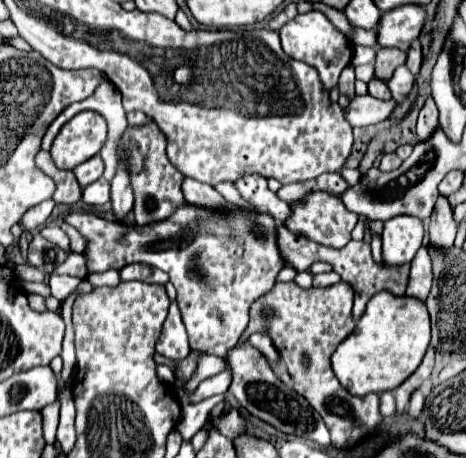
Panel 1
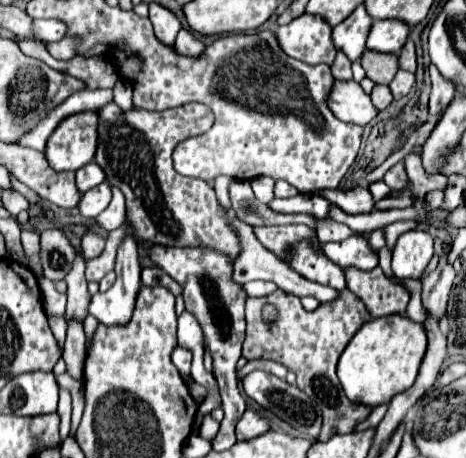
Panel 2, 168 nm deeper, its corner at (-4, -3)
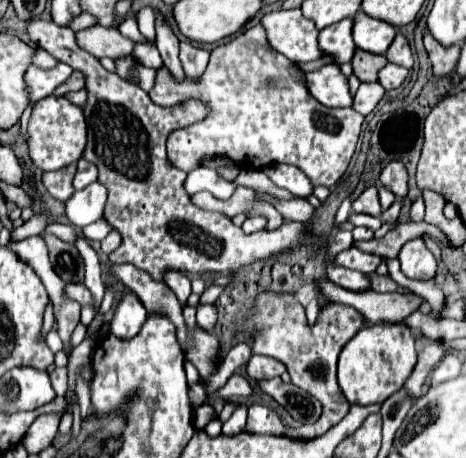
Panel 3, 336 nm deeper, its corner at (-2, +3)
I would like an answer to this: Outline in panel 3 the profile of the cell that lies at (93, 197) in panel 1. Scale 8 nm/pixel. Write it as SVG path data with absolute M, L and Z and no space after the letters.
M94 182L84 190L74 192L72 198L66 202L68 220L78 228L84 228L100 220L106 206L106 196L108 196L106 186L102 186L100 182Z

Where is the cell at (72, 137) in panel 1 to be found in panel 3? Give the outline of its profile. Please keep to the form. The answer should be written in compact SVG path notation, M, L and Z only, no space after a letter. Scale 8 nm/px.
M66 96L42 98L36 104L34 114L28 122L28 134L30 134L28 152L30 152L30 158L36 168L40 168L42 172L66 168L66 166L74 164L76 160L80 160L82 152L86 148L84 112L82 112L82 108L78 108L76 104L66 100Z

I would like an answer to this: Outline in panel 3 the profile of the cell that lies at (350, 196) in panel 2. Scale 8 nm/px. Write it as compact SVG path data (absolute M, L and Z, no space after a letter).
M374 186L366 188L354 202L352 202L352 210L354 212L362 212L362 214L370 214L370 216L380 216L382 208L378 202L378 190Z

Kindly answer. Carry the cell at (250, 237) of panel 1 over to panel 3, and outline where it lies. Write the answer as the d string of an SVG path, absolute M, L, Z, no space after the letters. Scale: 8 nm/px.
M238 404L236 410L232 412L230 420L224 422L222 426L222 434L224 436L234 436L234 434L240 434L246 426L246 404Z

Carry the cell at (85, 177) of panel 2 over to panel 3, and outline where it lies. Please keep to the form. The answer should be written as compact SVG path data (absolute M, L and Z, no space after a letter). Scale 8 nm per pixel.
M80 158L78 160L78 172L74 176L74 188L82 190L96 180L98 180L98 168L94 168L94 164L90 164L86 158Z

